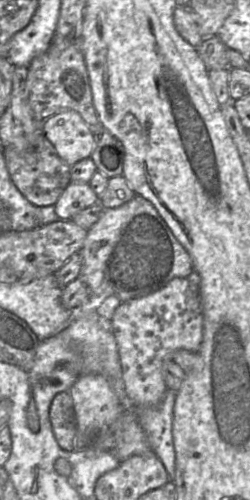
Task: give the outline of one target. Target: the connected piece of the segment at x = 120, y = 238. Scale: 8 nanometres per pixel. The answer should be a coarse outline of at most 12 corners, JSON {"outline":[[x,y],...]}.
{"outline":[[136,194],[87,231],[78,278],[97,309],[194,271]]}

